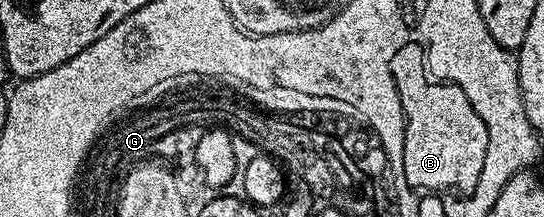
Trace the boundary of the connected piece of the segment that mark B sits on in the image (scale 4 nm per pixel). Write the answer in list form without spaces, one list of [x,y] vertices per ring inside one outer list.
[[[395,69],[395,101],[400,107],[400,164],[402,175],[407,175],[411,183],[419,185],[453,185],[459,181],[461,189],[471,189],[477,179],[483,179],[488,160],[494,155],[494,147],[489,142],[489,127],[467,103],[465,95],[455,89],[447,91],[447,109],[443,109],[443,91],[423,91],[419,81],[403,81],[403,69]]]

